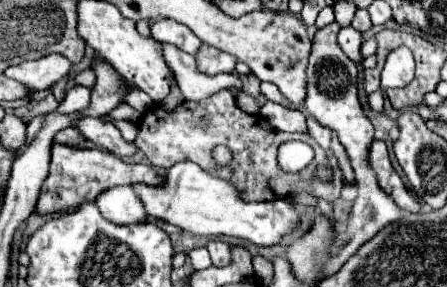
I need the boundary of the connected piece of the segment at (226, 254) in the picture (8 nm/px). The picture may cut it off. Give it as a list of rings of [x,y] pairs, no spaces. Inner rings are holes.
[[[210,241],[208,243],[208,247],[206,247],[208,251],[210,251],[210,257],[212,257],[212,263],[222,263],[224,267],[232,261],[232,253],[230,253],[230,247],[226,245],[226,243],[216,243],[216,241]]]

